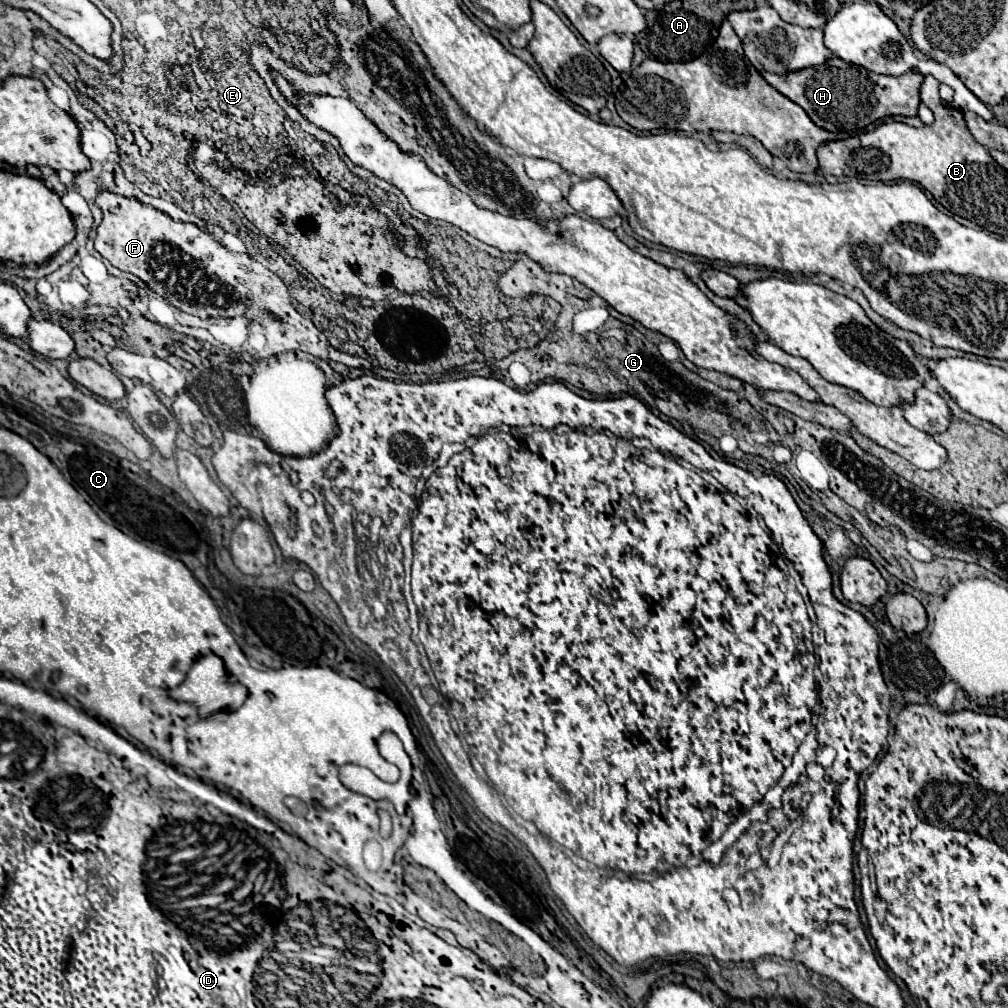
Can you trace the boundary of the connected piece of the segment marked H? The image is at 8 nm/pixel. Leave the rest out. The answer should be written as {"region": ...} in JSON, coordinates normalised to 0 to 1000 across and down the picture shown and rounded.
{"region":[[[830,56],[822,58],[813,67],[797,67],[793,71],[783,71],[779,75],[773,75],[769,71],[757,71],[755,75],[785,101],[793,103],[809,125],[822,131],[840,133],[860,131],[864,123],[880,115],[910,115],[914,103],[912,87],[918,77],[910,67],[894,75],[876,75],[860,71],[858,67],[852,67],[848,63],[840,63]]]}

